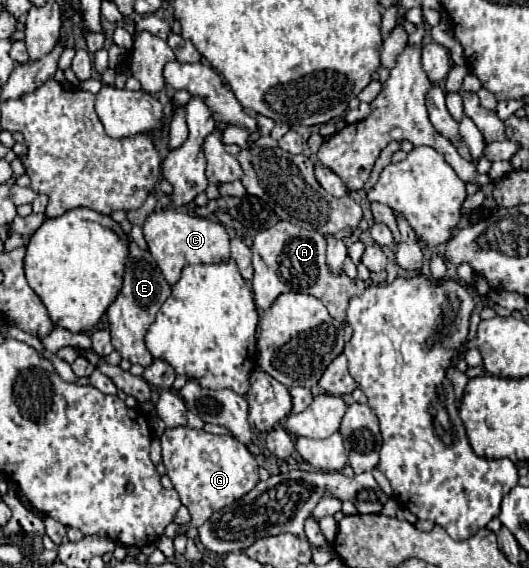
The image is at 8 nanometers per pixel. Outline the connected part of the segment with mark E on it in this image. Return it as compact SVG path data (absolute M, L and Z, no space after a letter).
M129 241L129 255L127 255L127 265L125 265L125 275L123 275L123 287L117 299L107 309L111 341L123 359L129 359L131 363L139 363L143 367L147 367L153 361L151 353L145 347L145 333L149 325L155 321L157 311L161 309L163 301L169 295L171 295L171 287L165 281L157 263L153 261L151 253L141 249L135 241Z

